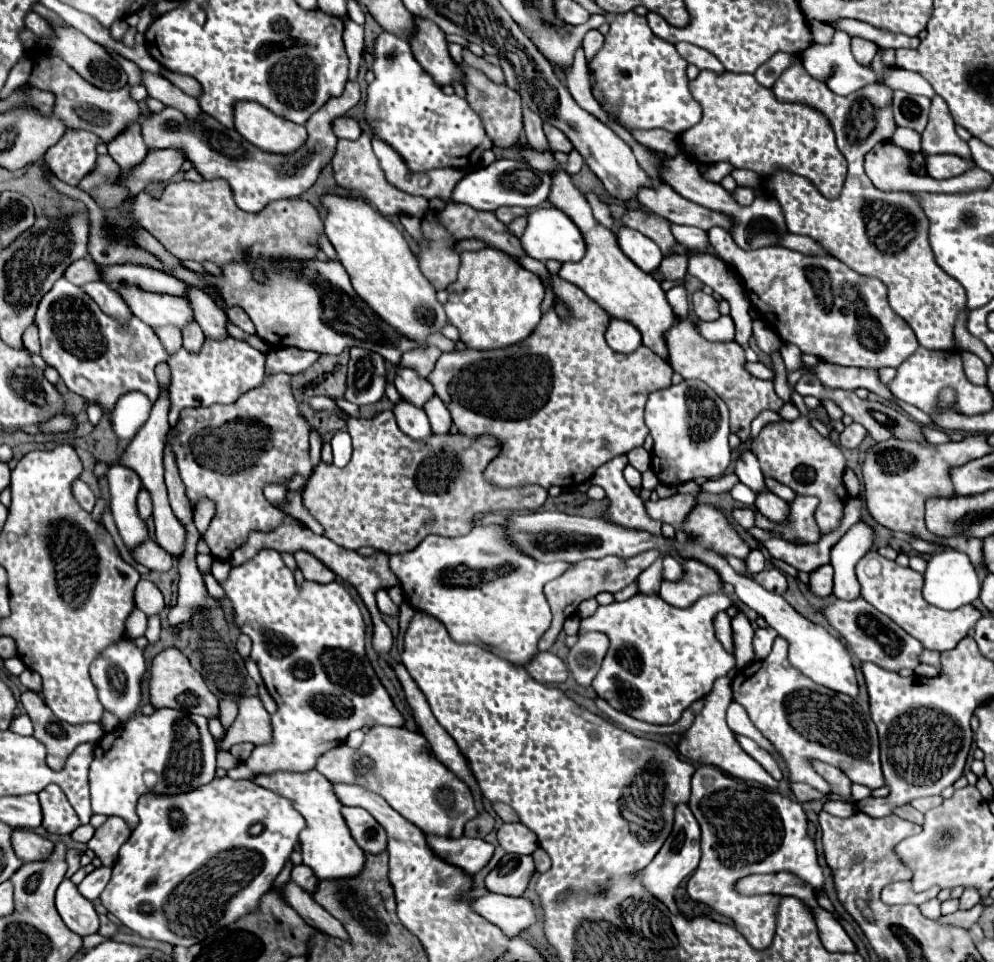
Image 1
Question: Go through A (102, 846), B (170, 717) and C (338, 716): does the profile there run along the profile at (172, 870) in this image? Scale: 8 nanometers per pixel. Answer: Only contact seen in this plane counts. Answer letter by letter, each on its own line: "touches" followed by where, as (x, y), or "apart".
A: touches (119, 848)
B: touches (165, 794)
C: touches (238, 778)

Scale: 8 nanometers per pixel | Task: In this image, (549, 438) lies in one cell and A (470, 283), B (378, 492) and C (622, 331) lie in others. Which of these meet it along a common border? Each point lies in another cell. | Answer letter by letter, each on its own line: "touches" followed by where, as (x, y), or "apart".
A: touches (510, 344)
B: touches (496, 456)
C: touches (611, 347)

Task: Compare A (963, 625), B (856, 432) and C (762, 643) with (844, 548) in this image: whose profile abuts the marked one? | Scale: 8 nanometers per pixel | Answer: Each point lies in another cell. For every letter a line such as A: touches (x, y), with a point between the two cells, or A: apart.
A: touches (855, 572)
B: apart
C: apart

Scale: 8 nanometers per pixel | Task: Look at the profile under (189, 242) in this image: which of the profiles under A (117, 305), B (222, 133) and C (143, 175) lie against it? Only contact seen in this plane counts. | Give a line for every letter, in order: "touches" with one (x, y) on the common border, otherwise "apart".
A: apart
B: touches (239, 205)
C: touches (137, 194)

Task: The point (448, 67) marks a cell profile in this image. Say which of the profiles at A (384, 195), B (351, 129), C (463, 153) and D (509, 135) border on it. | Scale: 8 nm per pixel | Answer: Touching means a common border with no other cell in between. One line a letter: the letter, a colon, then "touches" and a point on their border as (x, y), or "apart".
A: apart
B: apart
C: touches (421, 66)
D: touches (464, 74)

